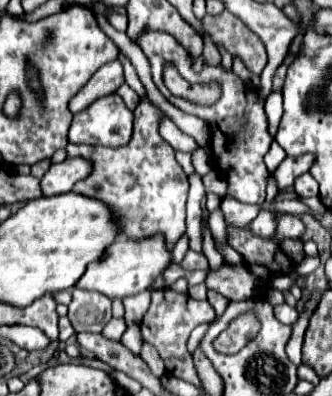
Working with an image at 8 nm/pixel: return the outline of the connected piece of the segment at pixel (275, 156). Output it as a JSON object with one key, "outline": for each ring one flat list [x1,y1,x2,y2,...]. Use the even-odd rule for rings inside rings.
{"outline":[[272,142,268,154,264,156,264,164,266,164,266,168,268,168,270,172,274,172,284,158,286,158,286,152,282,150,282,146,278,146,278,142]]}

